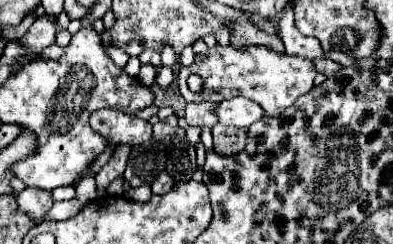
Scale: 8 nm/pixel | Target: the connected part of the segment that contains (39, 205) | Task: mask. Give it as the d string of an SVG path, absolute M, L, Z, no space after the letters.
M26 188L18 194L18 206L22 212L28 212L28 216L32 218L42 218L50 208L52 208L54 200L50 192L44 192L40 188Z

